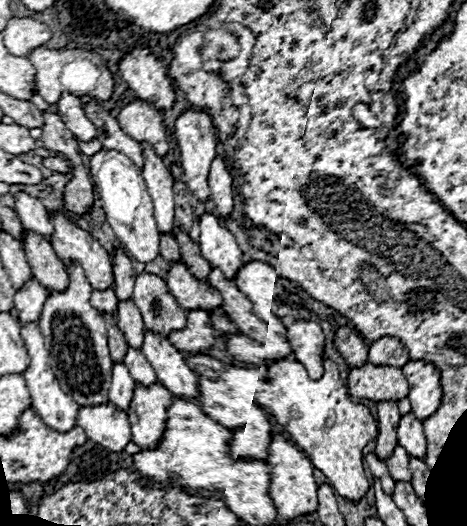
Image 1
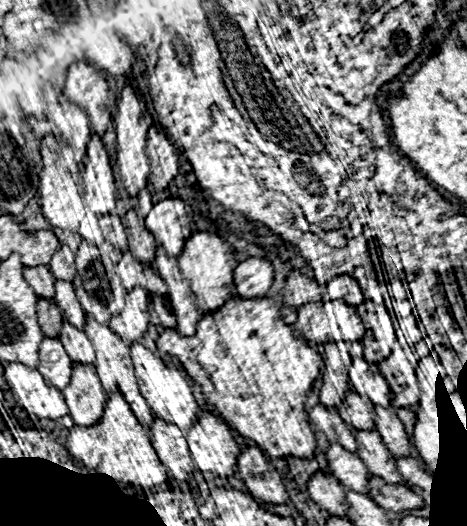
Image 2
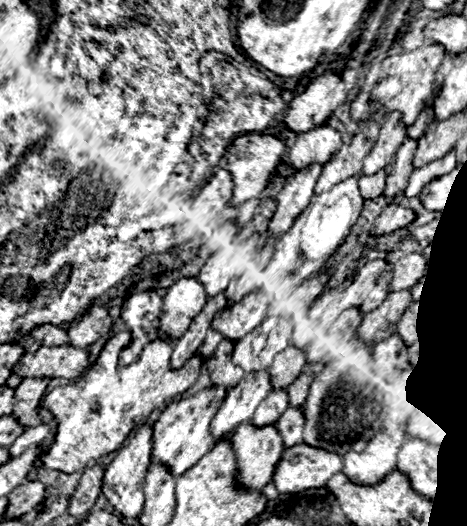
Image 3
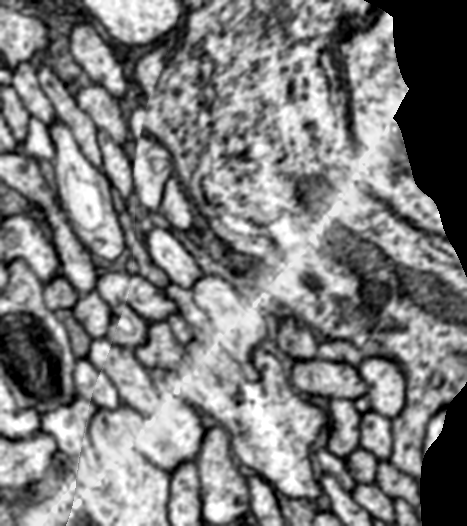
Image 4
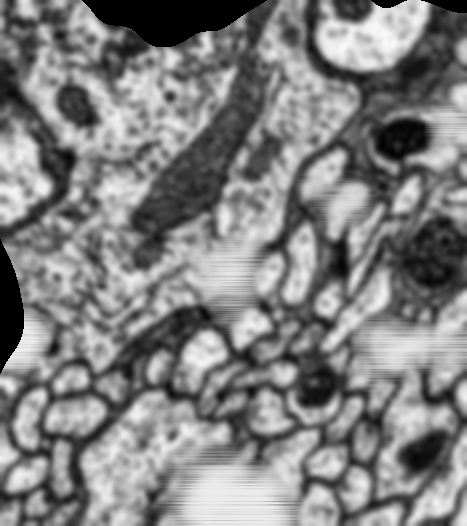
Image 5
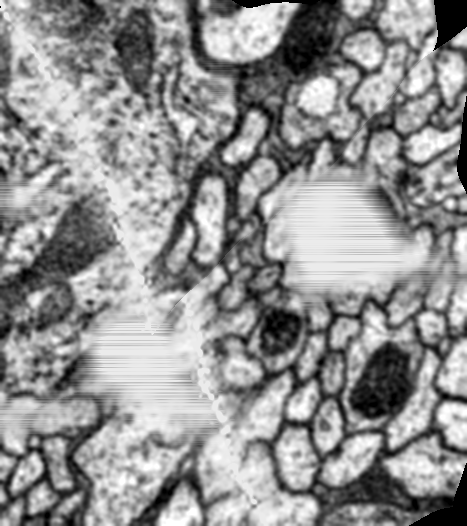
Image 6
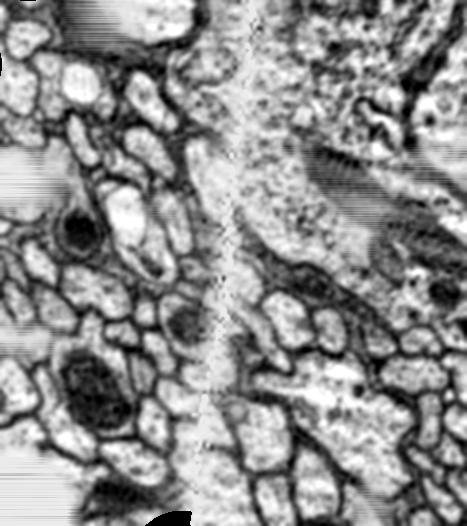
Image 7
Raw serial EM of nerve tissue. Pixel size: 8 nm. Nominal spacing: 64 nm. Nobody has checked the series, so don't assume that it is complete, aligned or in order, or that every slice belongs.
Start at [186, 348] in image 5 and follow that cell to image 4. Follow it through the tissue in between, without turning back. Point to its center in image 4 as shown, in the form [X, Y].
[216, 298]

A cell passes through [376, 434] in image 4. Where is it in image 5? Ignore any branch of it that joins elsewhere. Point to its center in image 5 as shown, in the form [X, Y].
[32, 470]

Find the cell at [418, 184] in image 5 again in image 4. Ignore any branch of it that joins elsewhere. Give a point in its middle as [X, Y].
[26, 84]

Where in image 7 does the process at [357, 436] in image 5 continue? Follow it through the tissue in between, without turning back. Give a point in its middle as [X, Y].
[142, 373]

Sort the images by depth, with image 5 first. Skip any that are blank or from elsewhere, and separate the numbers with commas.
5, 2, 6, 7, 1, 3, 4

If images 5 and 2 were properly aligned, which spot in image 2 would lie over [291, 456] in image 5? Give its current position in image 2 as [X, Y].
[112, 359]

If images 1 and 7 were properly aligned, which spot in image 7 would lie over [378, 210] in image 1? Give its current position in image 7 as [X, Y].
[390, 196]

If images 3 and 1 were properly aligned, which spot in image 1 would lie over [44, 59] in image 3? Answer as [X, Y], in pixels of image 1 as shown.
[384, 110]

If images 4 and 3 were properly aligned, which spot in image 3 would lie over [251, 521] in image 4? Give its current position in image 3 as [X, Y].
[105, 502]

